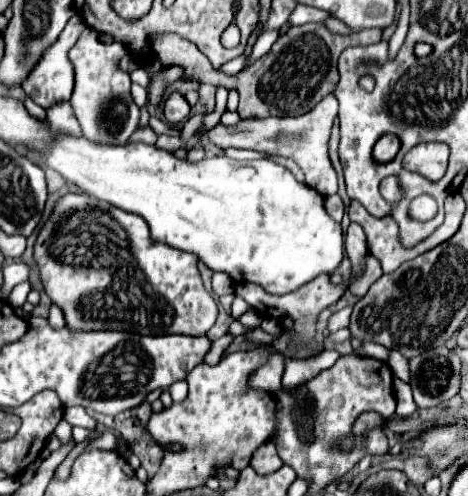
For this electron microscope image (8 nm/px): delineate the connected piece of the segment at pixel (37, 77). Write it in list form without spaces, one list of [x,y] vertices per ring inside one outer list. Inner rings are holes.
[[[73,16],[69,22],[67,22],[67,28],[61,32],[59,40],[43,54],[41,62],[35,66],[35,70],[29,74],[29,78],[23,82],[23,90],[27,92],[27,96],[43,106],[45,110],[49,110],[53,104],[59,104],[59,102],[65,102],[71,98],[71,92],[73,92],[73,64],[69,62],[67,58],[67,52],[73,48],[73,44],[77,42],[77,38],[81,36],[81,32],[85,30],[85,22],[81,20],[81,16]]]

